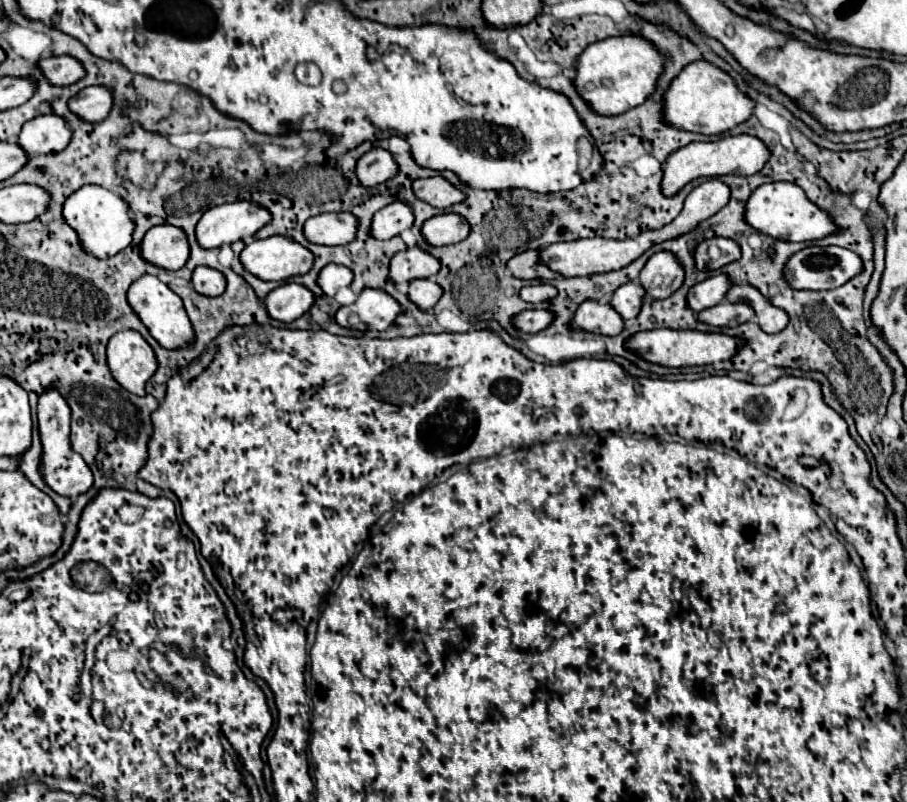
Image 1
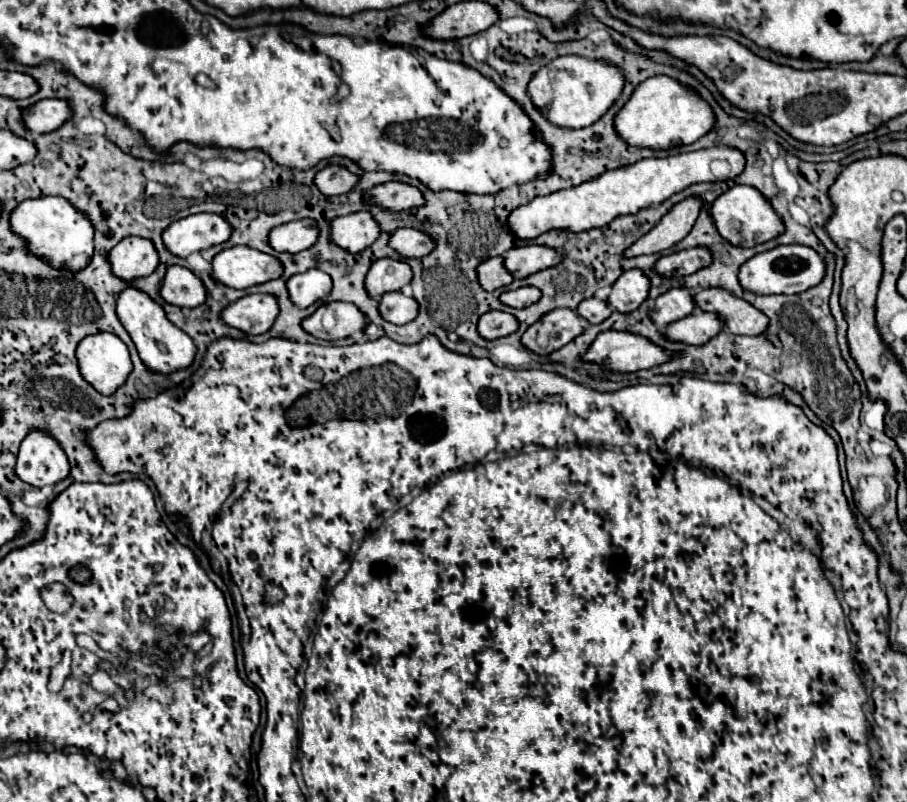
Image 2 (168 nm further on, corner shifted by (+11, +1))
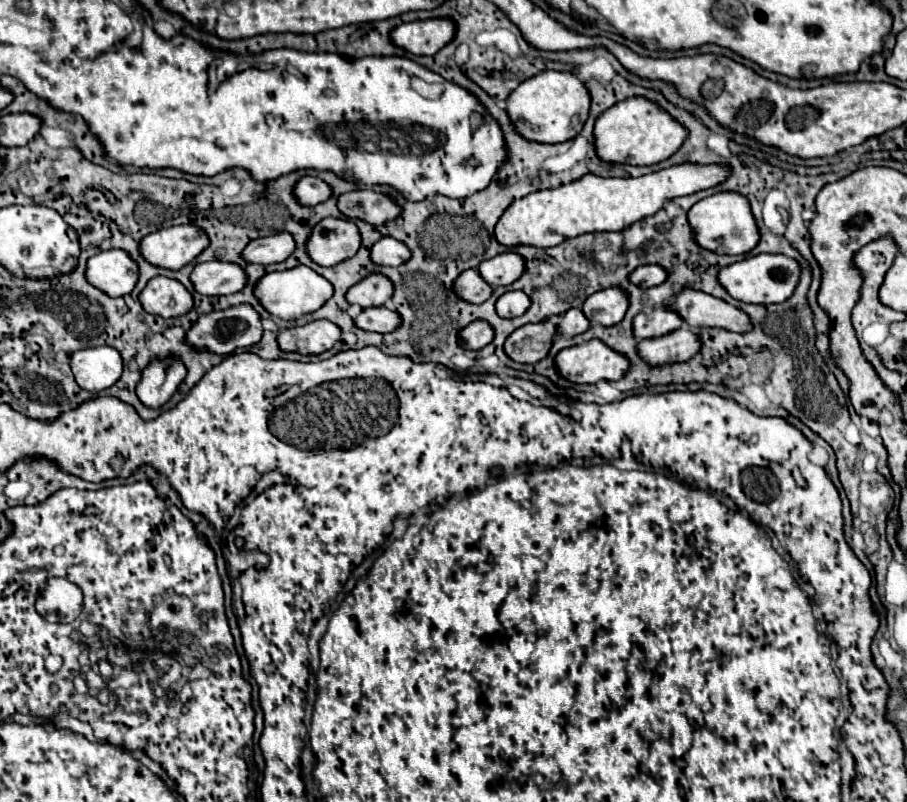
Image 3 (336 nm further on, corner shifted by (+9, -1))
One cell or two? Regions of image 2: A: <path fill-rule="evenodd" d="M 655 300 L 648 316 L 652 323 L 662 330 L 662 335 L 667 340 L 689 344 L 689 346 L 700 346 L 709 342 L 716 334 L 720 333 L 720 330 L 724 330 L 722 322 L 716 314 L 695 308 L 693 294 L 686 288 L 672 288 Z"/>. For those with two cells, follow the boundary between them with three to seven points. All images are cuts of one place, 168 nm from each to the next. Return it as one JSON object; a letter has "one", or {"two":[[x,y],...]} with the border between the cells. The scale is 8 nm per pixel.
{"A":{"two":[[695,308],[684,317],[672,321],[662,330]]}}

